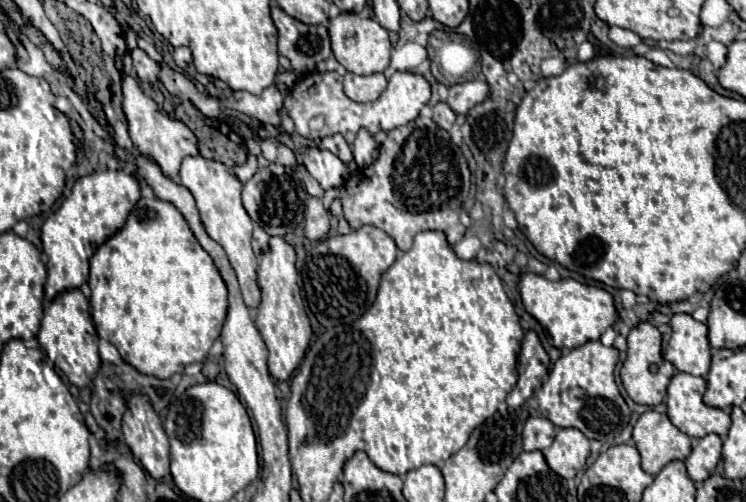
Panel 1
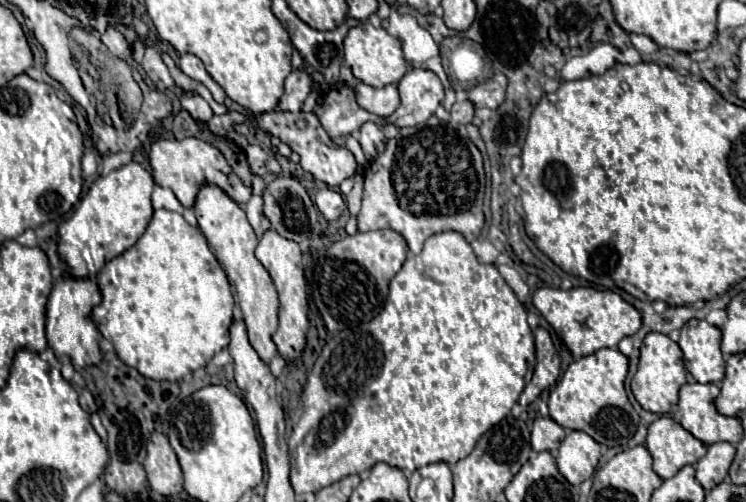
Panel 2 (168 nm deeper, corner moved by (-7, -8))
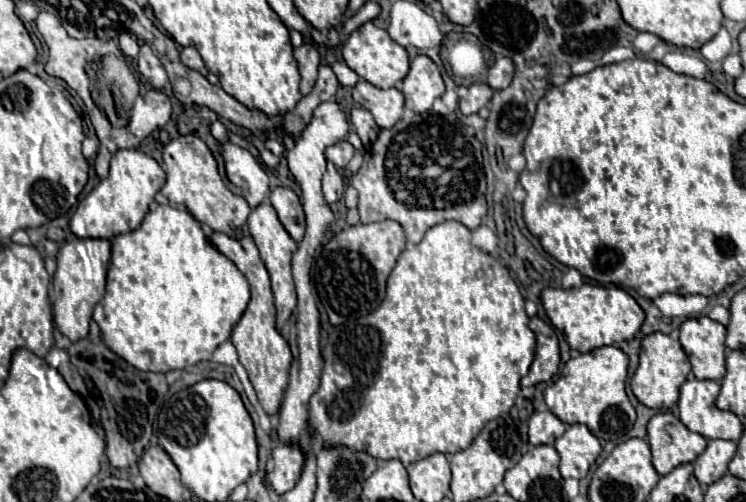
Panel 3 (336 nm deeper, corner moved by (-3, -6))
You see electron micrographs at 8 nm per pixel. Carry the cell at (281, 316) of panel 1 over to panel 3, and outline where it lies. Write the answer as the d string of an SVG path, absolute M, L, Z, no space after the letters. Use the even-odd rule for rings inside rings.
M261 202L257 208L251 210L249 218L247 218L247 228L249 234L259 250L259 256L271 276L271 288L273 288L273 296L275 296L275 308L277 308L277 328L283 330L283 326L287 324L287 318L291 316L291 310L295 308L297 296L295 296L295 284L293 284L293 276L291 276L291 256L297 250L295 240L287 234L287 230L283 228L283 224L277 218L275 208L269 202Z

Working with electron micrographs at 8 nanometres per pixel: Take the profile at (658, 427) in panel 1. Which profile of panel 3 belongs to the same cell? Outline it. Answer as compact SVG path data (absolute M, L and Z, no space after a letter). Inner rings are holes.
M671 412L655 414L647 424L647 438L653 452L653 466L663 476L685 462L693 462L705 448L707 440L689 432Z

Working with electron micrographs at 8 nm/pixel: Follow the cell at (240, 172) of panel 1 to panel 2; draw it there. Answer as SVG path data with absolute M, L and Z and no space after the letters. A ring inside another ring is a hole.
M187 137L183 140L159 138L149 148L149 164L153 168L155 182L165 188L171 188L183 206L193 206L201 184L215 184L223 188L239 204L247 204L249 198L253 196L253 188L241 182L241 178L233 172L223 154L199 138Z

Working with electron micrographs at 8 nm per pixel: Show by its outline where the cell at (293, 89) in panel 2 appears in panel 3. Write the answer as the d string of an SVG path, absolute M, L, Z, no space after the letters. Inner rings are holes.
M303 42L299 48L295 48L295 60L299 62L299 72L301 72L301 94L307 96L315 84L317 68L321 64L321 54L313 42Z

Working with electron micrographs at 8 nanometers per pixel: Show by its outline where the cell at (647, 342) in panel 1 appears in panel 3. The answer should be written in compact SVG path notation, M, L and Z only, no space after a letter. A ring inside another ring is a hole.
M655 332L641 340L641 360L637 372L631 378L631 390L641 404L655 410L669 410L679 400L679 388L687 380L689 372L691 364L683 346L671 336Z

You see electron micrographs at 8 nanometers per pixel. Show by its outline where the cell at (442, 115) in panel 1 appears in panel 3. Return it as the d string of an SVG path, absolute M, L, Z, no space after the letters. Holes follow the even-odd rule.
M471 84L469 86L469 94L459 102L459 108L463 114L475 114L479 112L483 106L487 106L487 102L493 96L493 88L487 84Z

